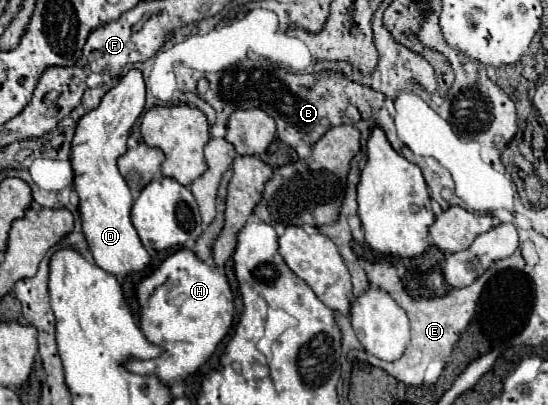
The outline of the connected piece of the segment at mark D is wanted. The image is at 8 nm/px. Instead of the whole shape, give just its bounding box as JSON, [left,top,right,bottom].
[71,68,151,276]

